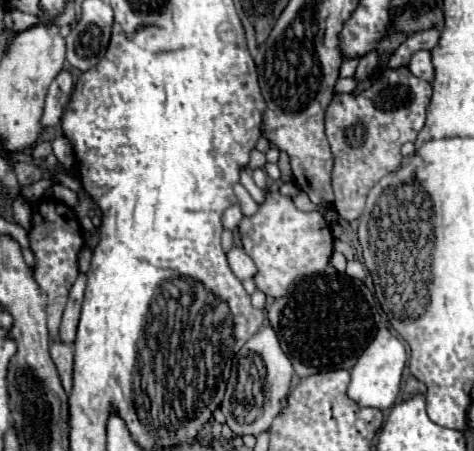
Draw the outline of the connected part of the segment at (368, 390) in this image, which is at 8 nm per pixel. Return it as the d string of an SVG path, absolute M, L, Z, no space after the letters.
M381 328L373 338L373 342L367 346L367 350L363 350L355 366L351 368L351 382L347 388L347 396L365 408L377 408L377 410L391 408L399 392L405 362L407 362L407 354L403 342L391 330Z

